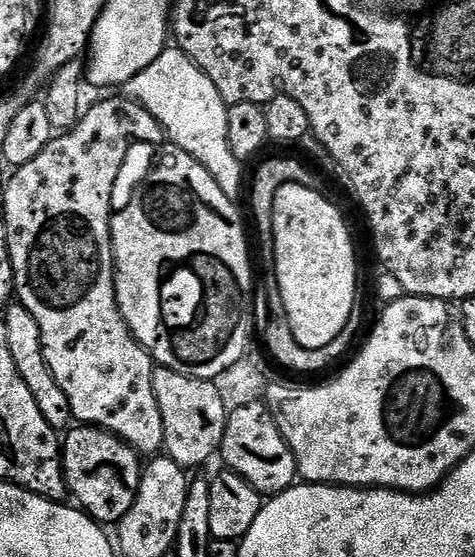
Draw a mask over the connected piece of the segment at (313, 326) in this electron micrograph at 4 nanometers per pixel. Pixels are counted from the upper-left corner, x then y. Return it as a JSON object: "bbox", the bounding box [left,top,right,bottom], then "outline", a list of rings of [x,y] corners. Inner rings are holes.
{"bbox":[271,183,357,351],"outline":[[[298,183],[283,185],[283,189],[275,193],[273,210],[275,249],[271,252],[272,270],[277,276],[281,300],[287,309],[291,333],[295,333],[295,341],[299,341],[303,349],[312,351],[330,347],[339,336],[346,334],[345,326],[357,303],[357,255],[353,252],[353,239],[340,209],[323,196],[321,191],[312,191]]]}

